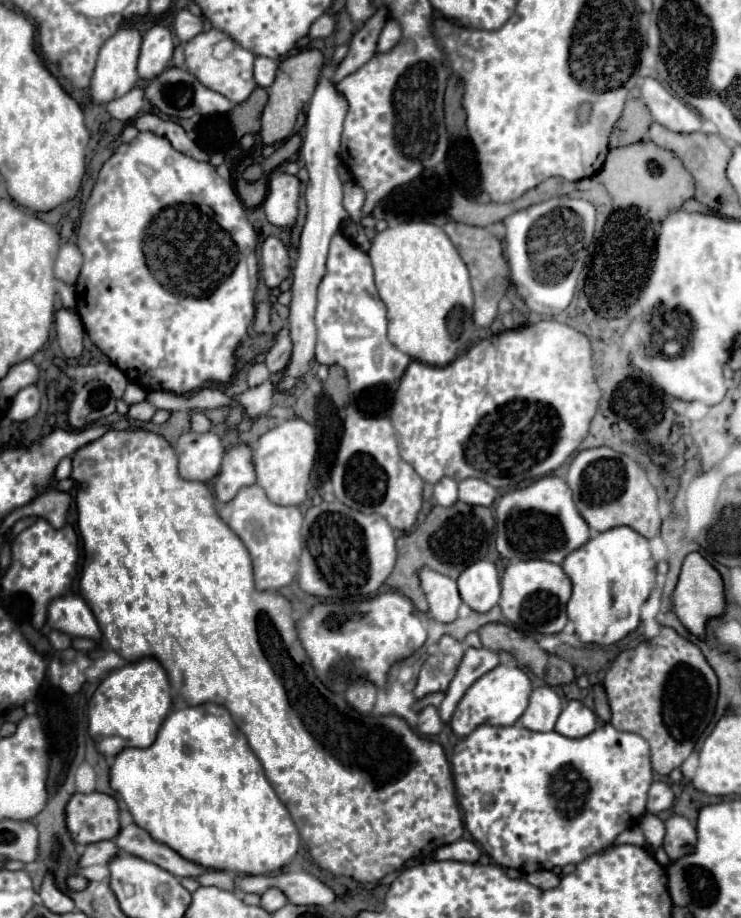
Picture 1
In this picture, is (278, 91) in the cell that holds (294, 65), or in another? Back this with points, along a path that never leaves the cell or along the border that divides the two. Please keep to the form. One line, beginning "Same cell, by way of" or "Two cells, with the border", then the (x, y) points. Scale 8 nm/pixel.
Same cell, by way of (291, 86)

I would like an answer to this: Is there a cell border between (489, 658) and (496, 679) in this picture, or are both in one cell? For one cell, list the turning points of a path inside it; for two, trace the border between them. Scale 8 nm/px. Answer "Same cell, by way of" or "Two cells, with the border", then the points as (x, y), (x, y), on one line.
Two cells, with the border (450, 727), (455, 708), (457, 708), (457, 704), (465, 695), (465, 692), (481, 676), (484, 676), (501, 663)

